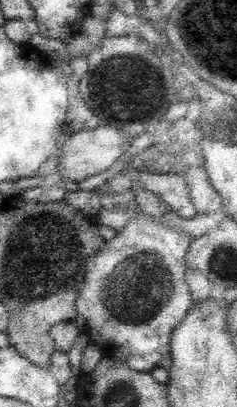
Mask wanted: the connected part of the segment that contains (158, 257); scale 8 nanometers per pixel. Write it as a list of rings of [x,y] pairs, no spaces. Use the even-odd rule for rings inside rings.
[[[131,189],[119,194],[103,193],[100,206],[105,209],[129,207],[131,218],[127,224],[106,243],[85,264],[84,282],[76,298],[76,313],[85,319],[85,333],[89,344],[97,344],[103,357],[125,361],[133,370],[150,373],[157,368],[157,362],[169,352],[170,340],[175,327],[191,312],[193,299],[185,281],[185,254],[192,236],[180,228],[171,228],[155,216],[147,214],[138,205],[137,196]]]

